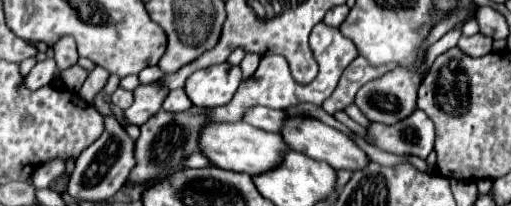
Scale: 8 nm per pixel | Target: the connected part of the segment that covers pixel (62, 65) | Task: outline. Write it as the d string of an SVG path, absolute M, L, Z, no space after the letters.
M62 37L58 45L54 45L54 59L60 71L66 71L68 67L76 65L78 61L78 51L76 51L76 41L72 37Z

